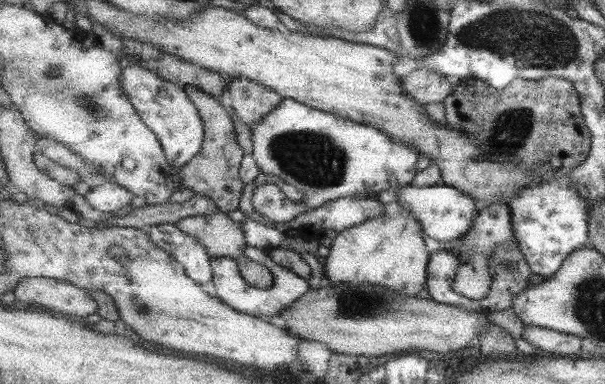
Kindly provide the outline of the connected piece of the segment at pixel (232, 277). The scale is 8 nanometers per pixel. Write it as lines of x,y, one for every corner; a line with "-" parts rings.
247,247
245,255
250,260
266,266
274,276
274,283
272,288
268,289
268,294
262,296
262,290
260,288
254,288
254,286
251,286
242,278
236,260
232,258
214,257
212,266
214,266
214,284
218,288
218,296
226,304
238,310
238,312
257,318
260,318
260,316
280,316
282,312
286,312
286,308
292,306
293,302
296,302
299,298
302,298
302,296
311,291
310,284
308,284
305,278
302,278
301,275
274,261
269,255
268,250

